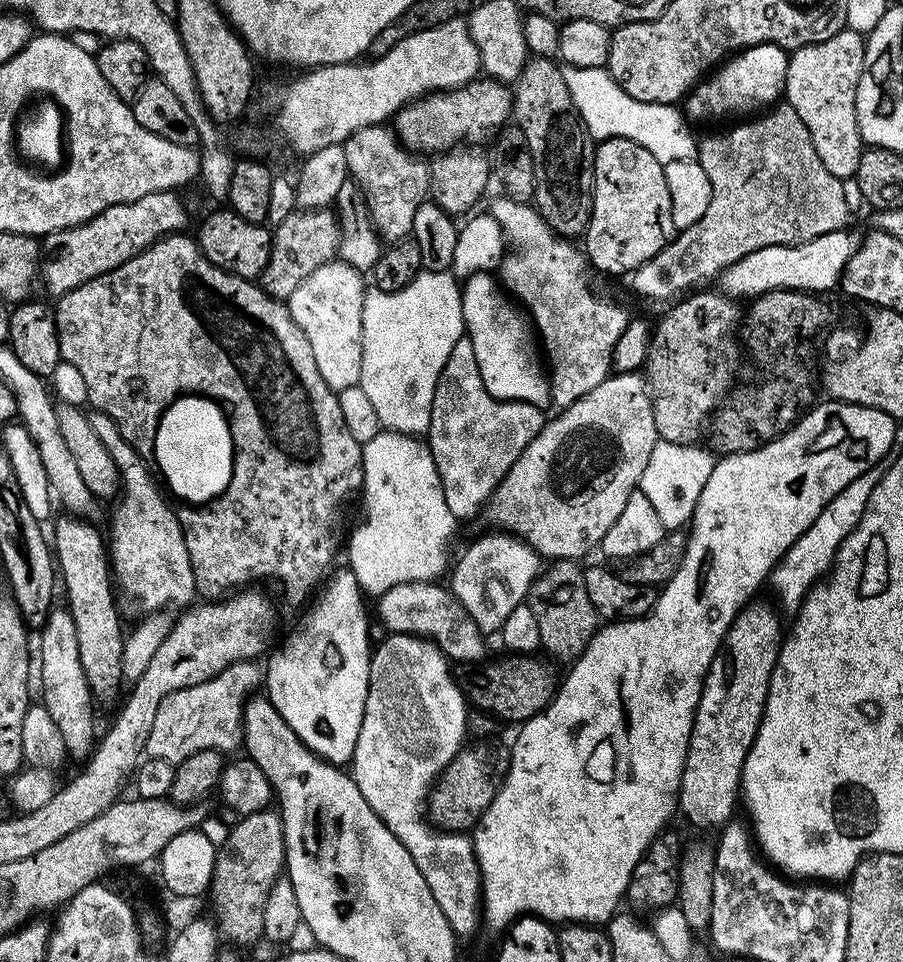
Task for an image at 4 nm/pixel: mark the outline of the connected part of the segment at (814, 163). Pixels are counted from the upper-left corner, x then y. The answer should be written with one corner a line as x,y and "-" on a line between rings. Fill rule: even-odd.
780,102
771,110
737,124
740,124
737,128
721,136
708,136
699,141
698,159
702,170
706,170
706,178
710,178
710,206
706,206
706,214
702,214
694,226
677,231
671,242
658,254
654,254
650,262
638,266
630,273
632,288
638,295
650,296
654,300
664,300
667,296
676,298
703,285
700,284
703,280
717,277
724,269
746,258
746,254
754,250
762,250
766,246
810,242
822,234
838,232
845,227
844,223
848,220
845,181
830,174
830,170
822,166
822,158
818,158
810,130
806,130
806,122
798,118
798,110
786,102

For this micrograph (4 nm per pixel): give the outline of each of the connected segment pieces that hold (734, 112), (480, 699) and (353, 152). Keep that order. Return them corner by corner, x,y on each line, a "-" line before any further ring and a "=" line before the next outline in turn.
756,44
753,48
745,48
739,54
725,59
711,75
701,79
700,83
688,93
687,115
689,117
692,115
696,120
708,120
711,116
744,118
775,105
784,91
788,58
789,53
783,48
773,44
=
512,654
507,658
509,660
501,664
485,663
481,672
462,680
462,691
467,703
480,708
481,713
496,715
500,720
523,722
537,716
555,696
558,687
557,665
547,659
539,660
541,657
536,654
=
388,126
358,130
343,145
348,175
360,187
381,241
395,242
411,233
414,214
430,192
430,168
400,143

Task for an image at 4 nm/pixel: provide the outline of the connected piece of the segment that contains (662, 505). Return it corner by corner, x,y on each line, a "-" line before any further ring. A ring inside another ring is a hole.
657,439
650,462
642,470
638,491
650,498
650,506
654,506
654,514
658,514
658,522
662,522
665,530
683,529
691,521
698,494
702,494
702,486
706,486
706,478
714,470
717,457
707,447
700,447
695,443
682,446

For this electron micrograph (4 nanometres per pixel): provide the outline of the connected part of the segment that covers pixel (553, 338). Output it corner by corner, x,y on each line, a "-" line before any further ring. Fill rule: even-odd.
500,198
494,209
494,215
500,227
504,229
507,239
511,243
513,240
524,251
524,256
508,254
500,261
499,283
523,305
538,333
538,340
546,357
551,403
556,404
557,409
569,408
571,404
578,402
578,398
590,394
594,386
608,379
612,372
612,351
618,338
622,338
622,330
626,330
630,319
629,313
624,313
616,304
603,304
588,289
588,280
584,277
585,257
579,251
576,253
568,245
571,243
567,239
558,238
532,204
519,204
507,198

